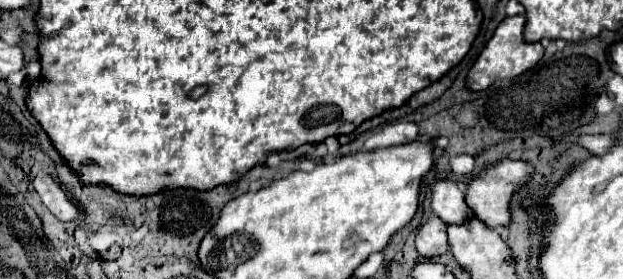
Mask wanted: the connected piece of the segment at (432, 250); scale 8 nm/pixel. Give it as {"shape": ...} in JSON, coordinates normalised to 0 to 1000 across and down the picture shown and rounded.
{"shape":[[[690,774],[690,789],[674,817],[668,846],[668,896],[677,925],[703,925],[719,903],[719,846],[716,846],[716,803],[703,774]]]}

